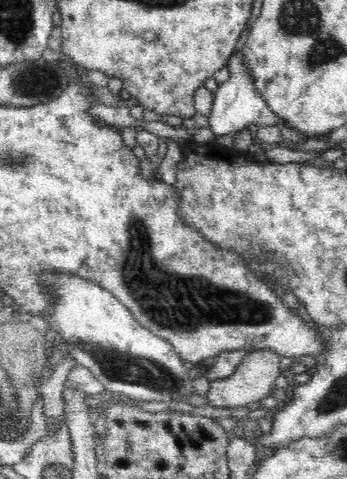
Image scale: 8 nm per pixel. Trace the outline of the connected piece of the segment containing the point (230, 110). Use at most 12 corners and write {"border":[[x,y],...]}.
{"border":[[243,50],[226,65],[208,123],[215,139],[283,126],[253,85]]}

